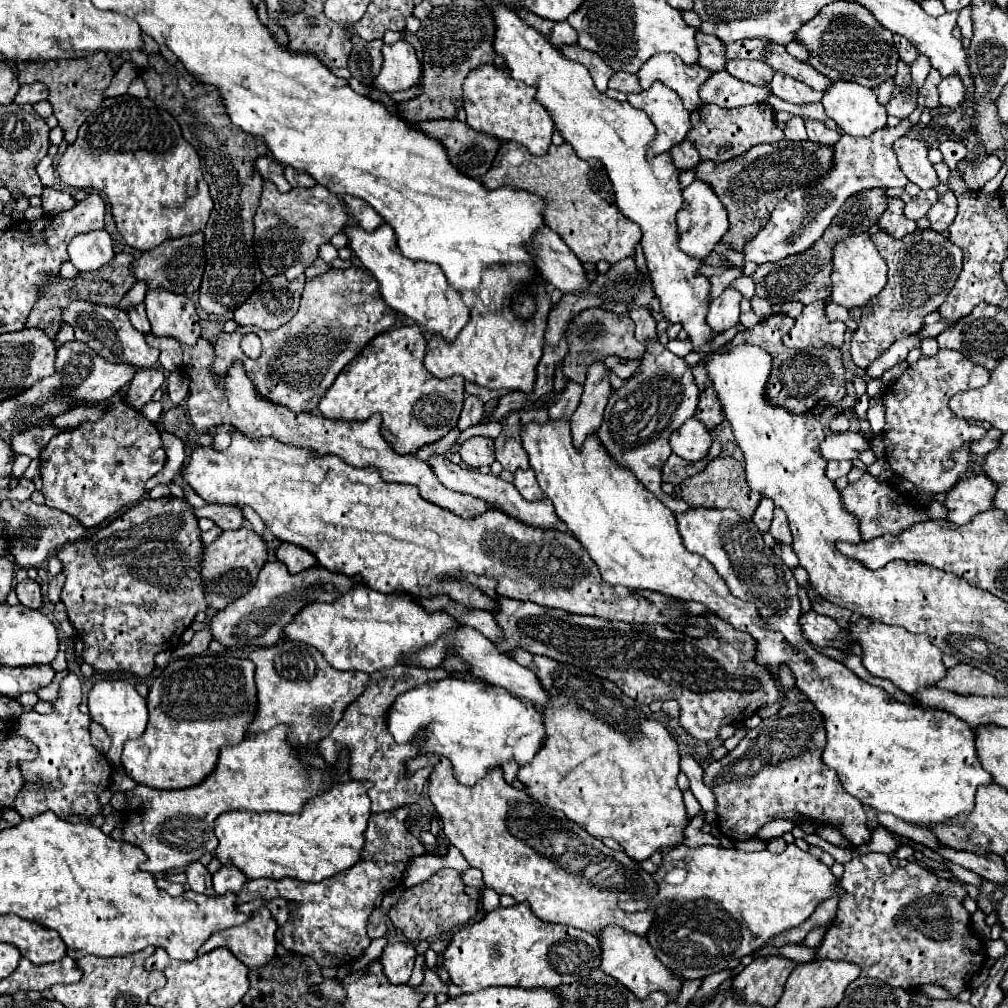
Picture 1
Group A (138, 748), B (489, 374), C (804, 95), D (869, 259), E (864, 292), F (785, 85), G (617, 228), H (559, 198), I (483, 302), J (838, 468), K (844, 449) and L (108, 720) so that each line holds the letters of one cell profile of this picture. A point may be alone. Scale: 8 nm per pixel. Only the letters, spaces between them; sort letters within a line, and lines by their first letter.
A
B I
C F
D E
G H
J
K
L

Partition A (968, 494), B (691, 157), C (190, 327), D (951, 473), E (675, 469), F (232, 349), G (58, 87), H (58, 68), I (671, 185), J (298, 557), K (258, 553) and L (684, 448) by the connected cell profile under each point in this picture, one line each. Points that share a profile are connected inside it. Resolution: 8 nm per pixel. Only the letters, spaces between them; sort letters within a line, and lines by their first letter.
A
B
C
D
E
F
G H
I
J
K
L

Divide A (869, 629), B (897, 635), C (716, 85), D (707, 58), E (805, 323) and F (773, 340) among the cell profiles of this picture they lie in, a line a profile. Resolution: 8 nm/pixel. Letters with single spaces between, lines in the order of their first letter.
A B
C
D
E
F

